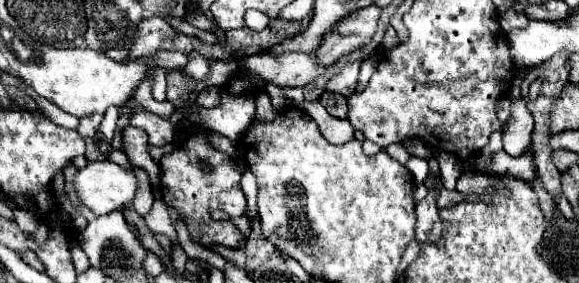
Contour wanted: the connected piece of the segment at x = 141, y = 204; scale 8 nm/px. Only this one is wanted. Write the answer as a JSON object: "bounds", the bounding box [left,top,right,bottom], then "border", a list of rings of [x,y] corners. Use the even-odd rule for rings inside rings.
{"bounds":[133,168,153,214],"border":[[[133,168],[135,174],[139,176],[139,194],[133,198],[133,208],[137,214],[147,214],[153,206],[153,194],[151,194],[151,184],[149,184],[149,174],[143,168]]]}

